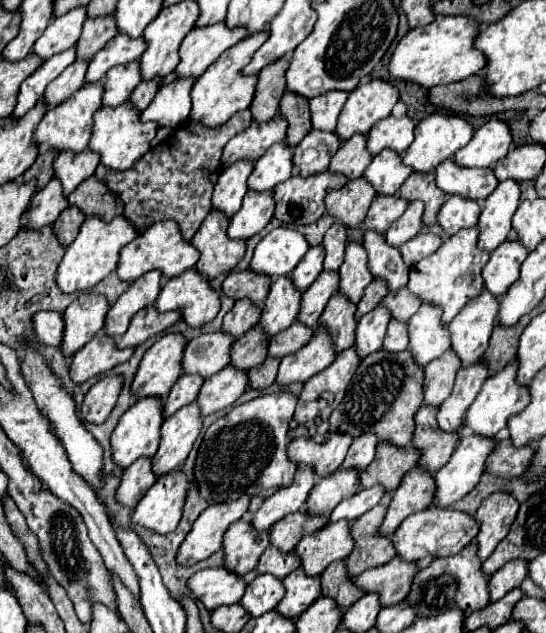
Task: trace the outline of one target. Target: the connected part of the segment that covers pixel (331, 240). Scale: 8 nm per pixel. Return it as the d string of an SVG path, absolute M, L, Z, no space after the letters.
M339 220L327 230L325 240L325 270L339 270L339 266L343 264L343 256L345 256L345 246L347 246L347 228L343 224L339 224Z

